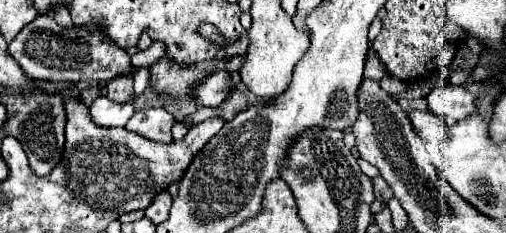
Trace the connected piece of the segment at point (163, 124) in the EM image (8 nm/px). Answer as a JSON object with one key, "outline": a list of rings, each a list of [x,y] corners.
{"outline":[[[143,109],[143,111],[137,111],[125,127],[151,141],[171,143],[173,141],[173,135],[171,135],[173,123],[175,123],[173,115],[167,113],[165,109]]]}

